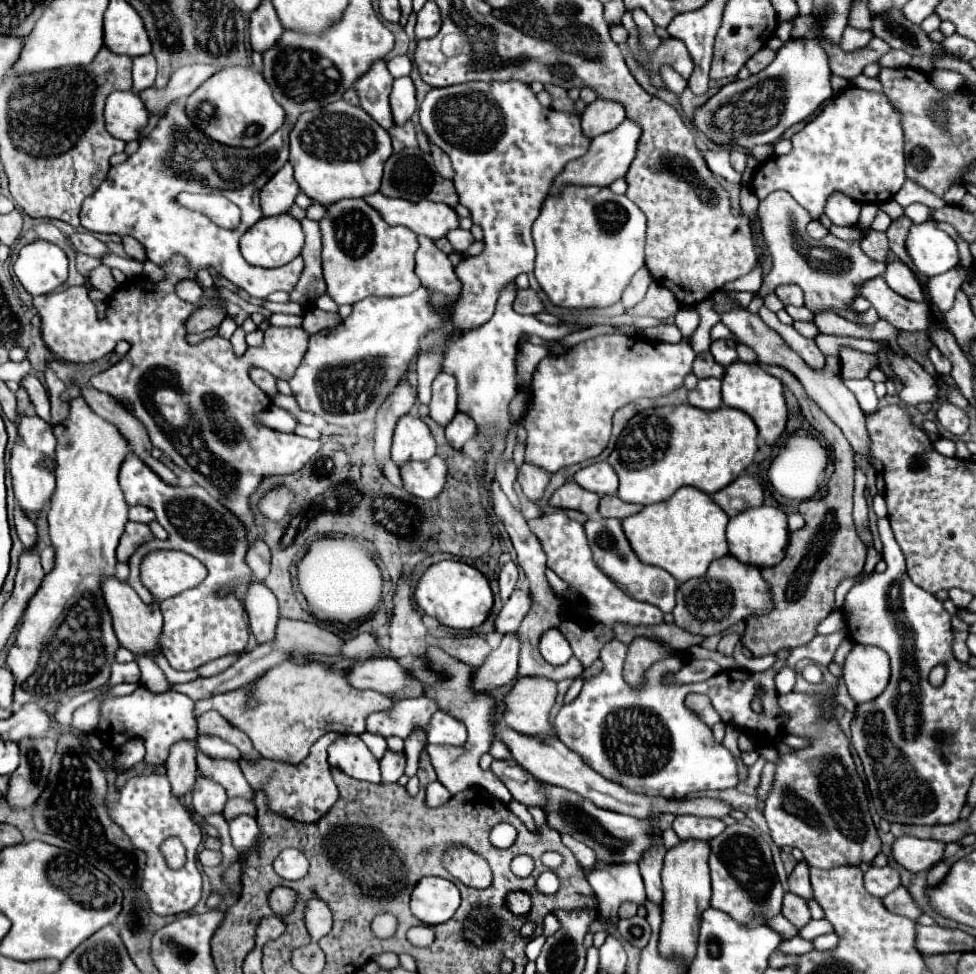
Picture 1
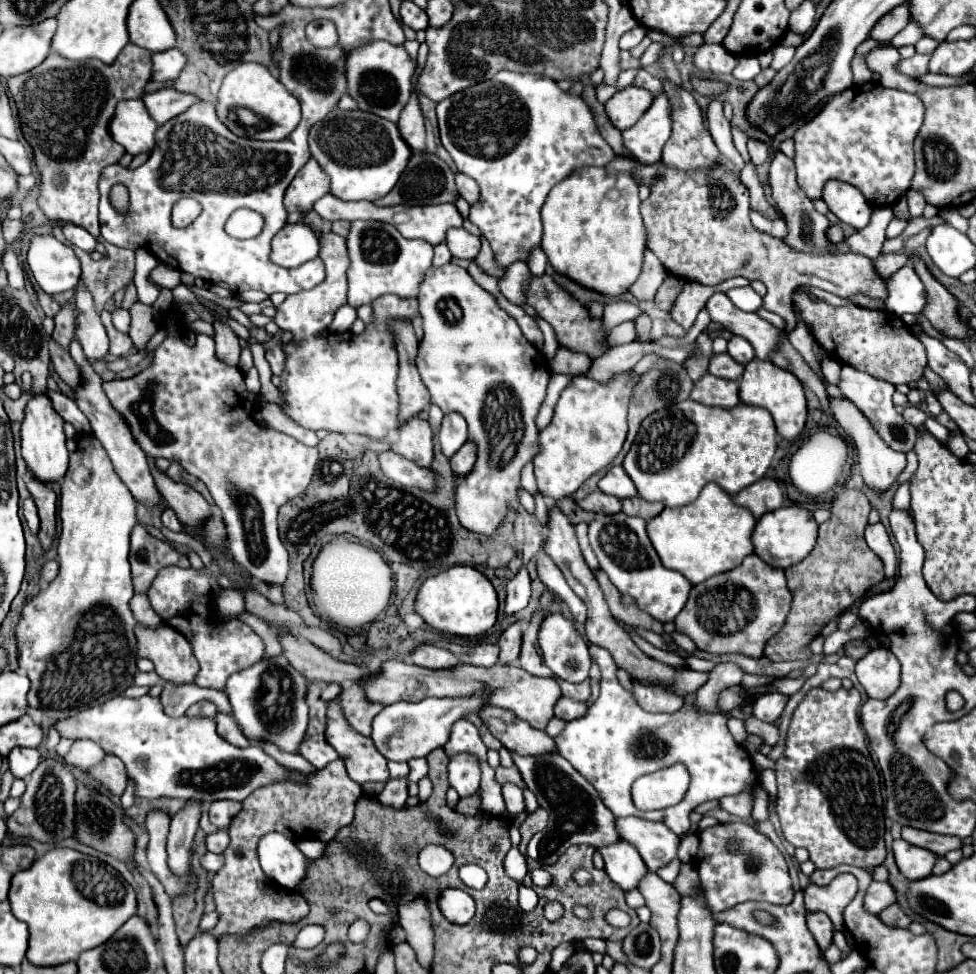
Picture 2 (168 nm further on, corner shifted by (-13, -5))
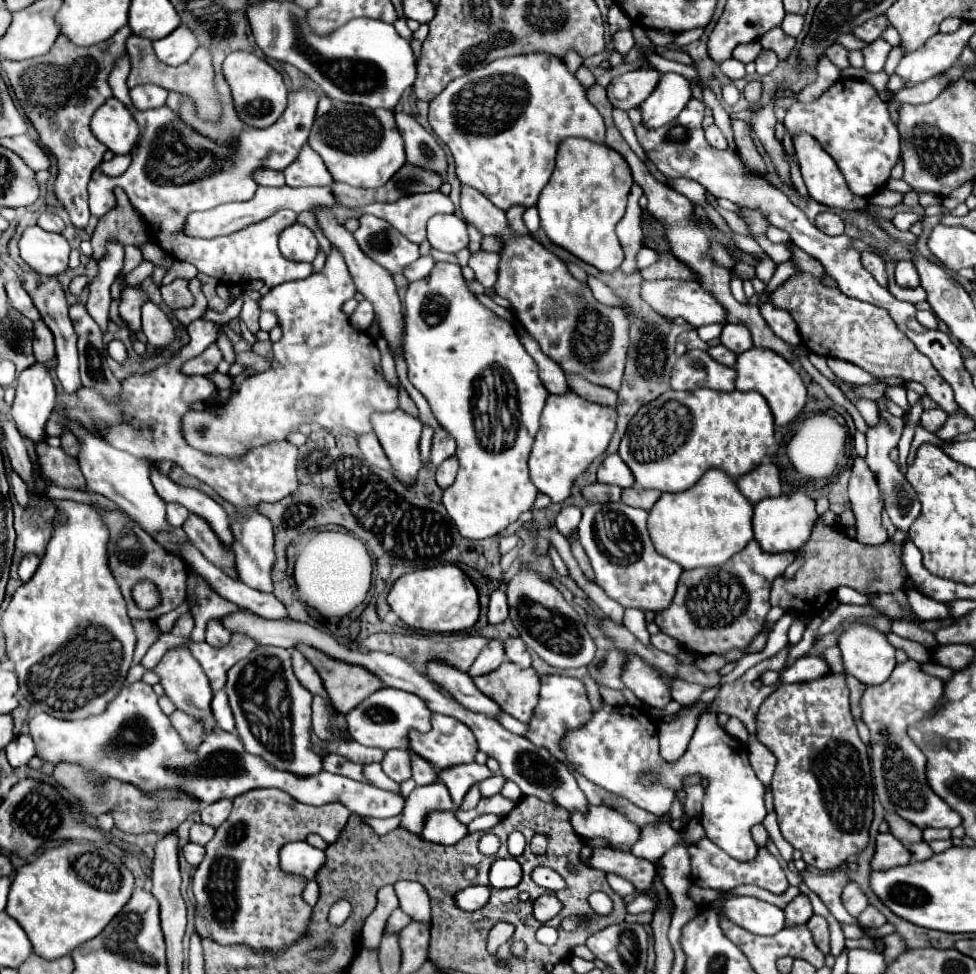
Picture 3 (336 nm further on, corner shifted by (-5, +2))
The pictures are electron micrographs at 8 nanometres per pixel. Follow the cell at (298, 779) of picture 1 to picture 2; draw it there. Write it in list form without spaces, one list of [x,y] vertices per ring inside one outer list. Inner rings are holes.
[[[333,760],[323,770],[307,774],[303,782],[283,778],[253,790],[253,794],[243,800],[243,810],[229,826],[231,844],[223,852],[225,864],[213,878],[213,894],[219,912],[219,922],[213,928],[213,934],[247,934],[255,926],[263,926],[271,920],[297,922],[306,917],[310,911],[307,902],[263,874],[255,846],[267,832],[281,832],[293,840],[295,836],[317,838],[321,842],[331,840],[339,828],[351,824],[355,802],[361,792],[361,786],[347,776],[341,760]]]

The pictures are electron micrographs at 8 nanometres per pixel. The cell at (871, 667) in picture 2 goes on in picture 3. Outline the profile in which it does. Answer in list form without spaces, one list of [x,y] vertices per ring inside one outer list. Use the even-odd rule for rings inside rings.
[[[851,623],[839,637],[839,649],[841,649],[841,661],[849,675],[857,677],[865,685],[879,685],[887,681],[891,671],[895,669],[895,647],[887,641],[885,633],[879,629],[865,625],[865,623]]]

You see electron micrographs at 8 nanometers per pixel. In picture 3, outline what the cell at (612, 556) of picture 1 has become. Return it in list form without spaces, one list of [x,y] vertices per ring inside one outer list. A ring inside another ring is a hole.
[[[587,503],[577,527],[579,541],[595,571],[595,583],[623,607],[661,611],[671,605],[681,565],[659,555],[647,529],[649,513],[625,503]]]

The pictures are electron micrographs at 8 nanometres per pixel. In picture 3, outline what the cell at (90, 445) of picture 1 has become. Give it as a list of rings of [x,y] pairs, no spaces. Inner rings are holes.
[[[59,501],[59,509],[63,509],[67,513],[67,523],[55,527],[51,541],[47,545],[47,553],[43,555],[41,565],[37,567],[33,579],[15,591],[7,611],[3,613],[3,633],[7,639],[7,657],[17,663],[15,667],[17,667],[17,677],[19,677],[19,691],[21,691],[23,699],[27,699],[33,707],[37,707],[43,713],[53,715],[57,719],[85,719],[85,717],[103,713],[107,709],[107,705],[117,697],[119,689],[125,685],[125,677],[127,677],[127,671],[133,661],[135,633],[133,633],[131,619],[127,617],[123,597],[119,595],[119,585],[115,583],[115,577],[111,575],[111,571],[107,567],[107,549],[105,549],[107,547],[107,527],[103,527],[97,509],[93,505],[77,505],[75,501]]]

